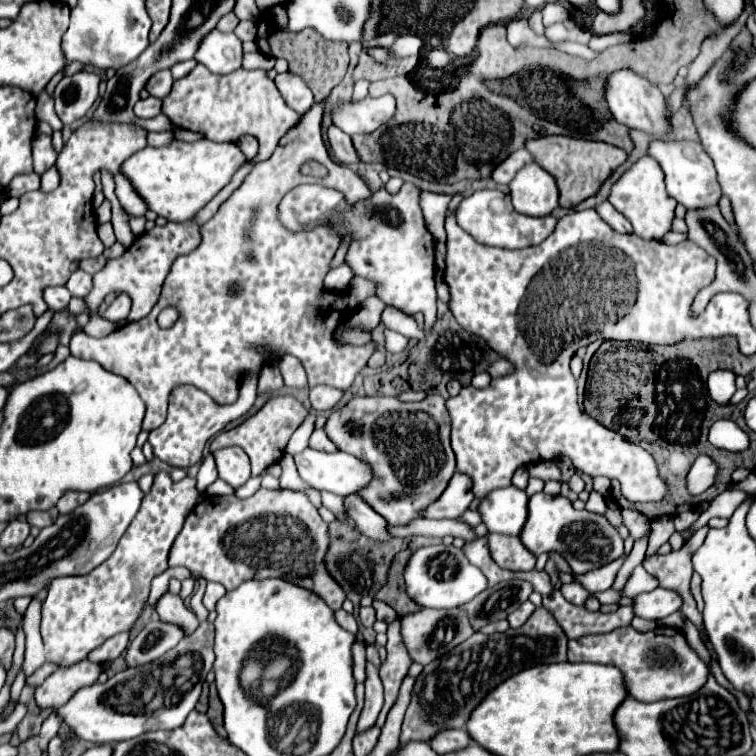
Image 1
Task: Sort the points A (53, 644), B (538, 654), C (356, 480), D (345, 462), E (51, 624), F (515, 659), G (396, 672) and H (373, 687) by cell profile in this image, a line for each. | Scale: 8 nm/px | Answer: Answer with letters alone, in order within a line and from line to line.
A E
B F
C D
G
H

